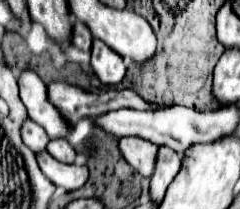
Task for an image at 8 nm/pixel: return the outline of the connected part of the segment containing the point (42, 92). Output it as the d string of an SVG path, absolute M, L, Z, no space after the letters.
M27 70L23 74L19 74L19 92L21 92L21 100L29 112L29 118L33 122L37 122L39 126L45 128L49 138L69 138L71 134L71 124L63 118L63 114L49 102L47 96L47 86L43 84L43 80Z

